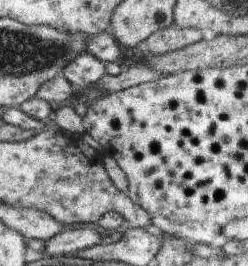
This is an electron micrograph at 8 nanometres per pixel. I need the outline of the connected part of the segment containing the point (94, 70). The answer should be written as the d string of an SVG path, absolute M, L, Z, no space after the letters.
M80 51L63 66L61 74L79 92L96 82L103 72L101 61L86 51Z

